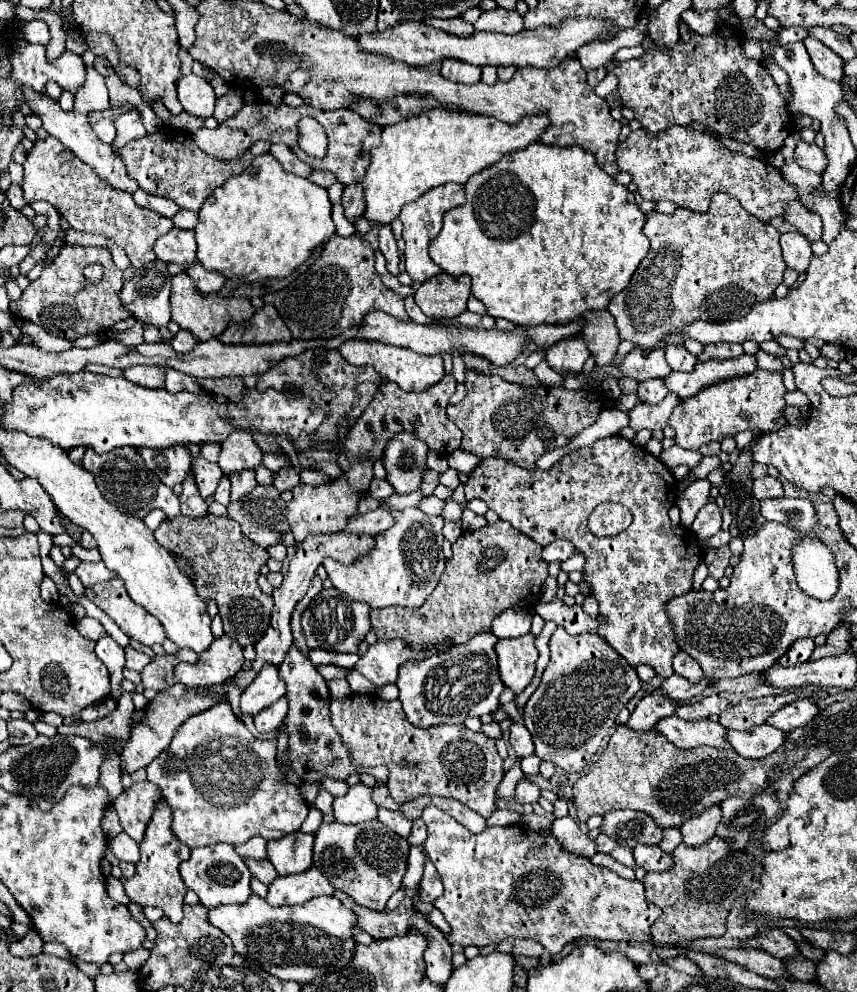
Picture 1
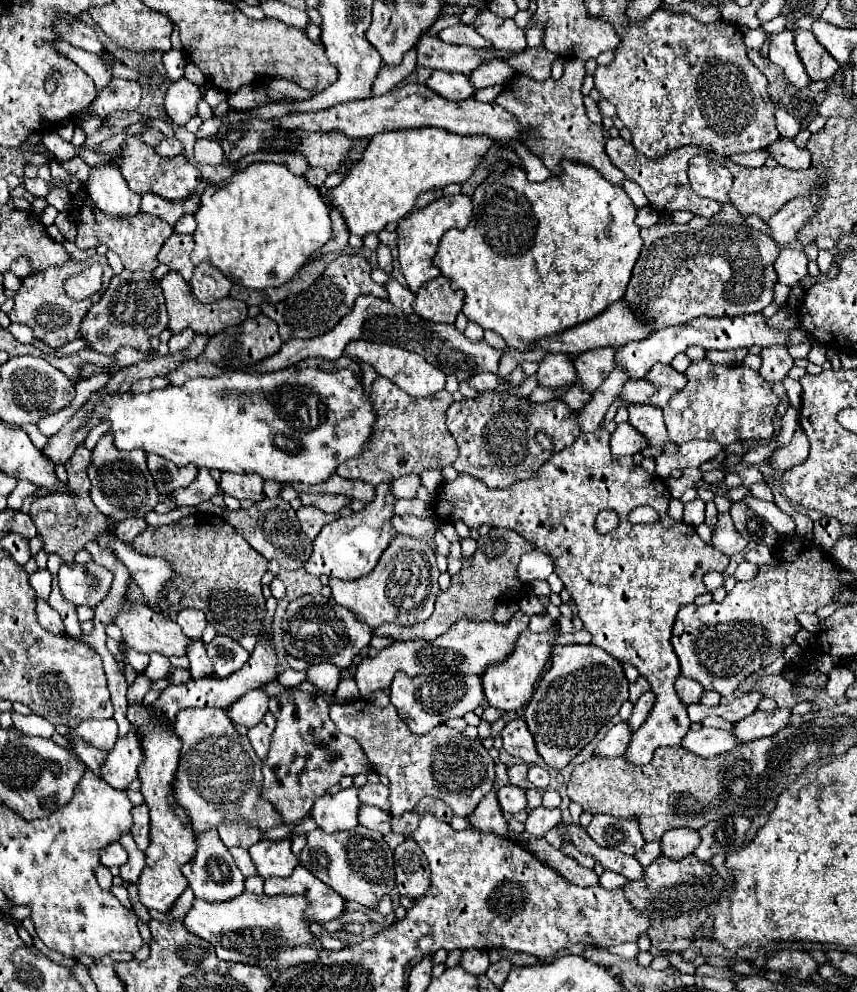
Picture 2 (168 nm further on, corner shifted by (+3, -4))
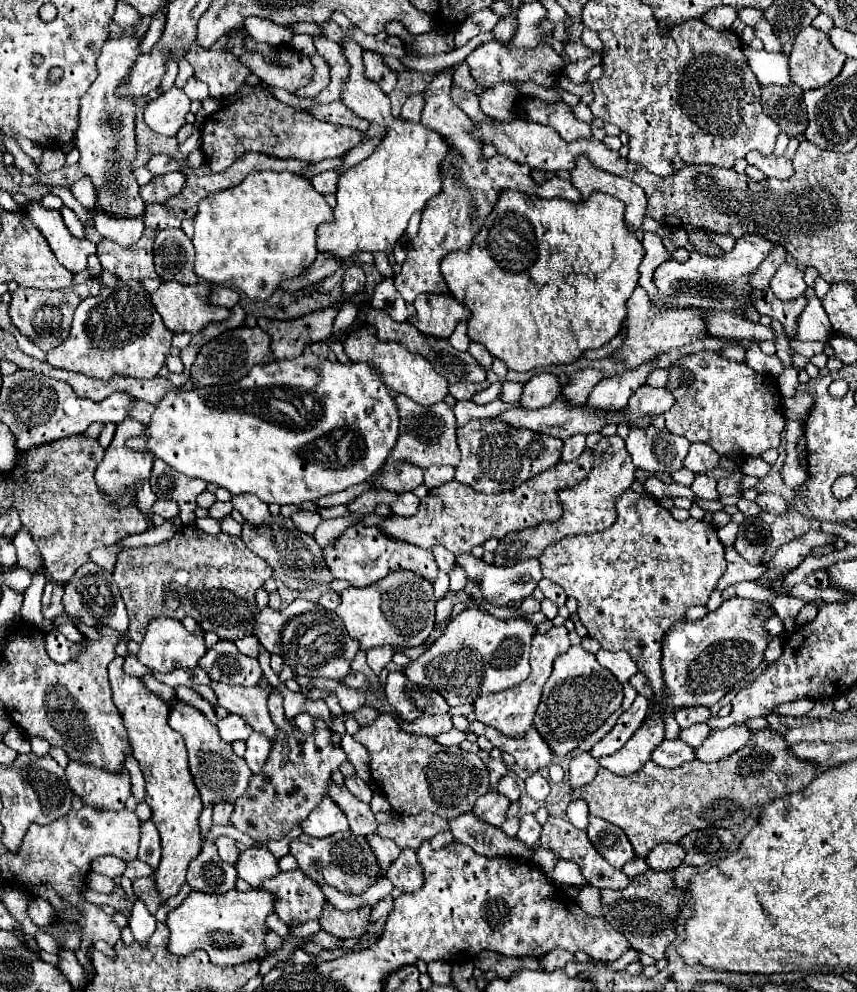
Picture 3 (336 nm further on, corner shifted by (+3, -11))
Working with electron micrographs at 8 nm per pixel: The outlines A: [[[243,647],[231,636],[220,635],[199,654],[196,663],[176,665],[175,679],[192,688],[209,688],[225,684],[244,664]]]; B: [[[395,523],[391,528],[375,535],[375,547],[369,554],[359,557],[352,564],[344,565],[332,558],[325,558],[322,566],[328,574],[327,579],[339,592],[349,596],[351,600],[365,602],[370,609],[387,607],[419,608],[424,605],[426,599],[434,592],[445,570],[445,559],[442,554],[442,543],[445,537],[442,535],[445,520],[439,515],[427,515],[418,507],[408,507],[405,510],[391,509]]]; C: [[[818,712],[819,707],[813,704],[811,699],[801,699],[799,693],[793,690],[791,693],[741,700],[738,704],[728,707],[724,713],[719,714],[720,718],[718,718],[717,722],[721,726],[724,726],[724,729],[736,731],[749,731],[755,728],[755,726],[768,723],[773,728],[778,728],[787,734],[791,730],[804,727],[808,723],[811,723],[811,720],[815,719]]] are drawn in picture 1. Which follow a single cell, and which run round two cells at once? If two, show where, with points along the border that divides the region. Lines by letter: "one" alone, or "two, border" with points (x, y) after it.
A: one
B: one
C: two, border (800, 699), (796, 699), (792, 703), (783, 705), (774, 711), (765, 720), (766, 722)

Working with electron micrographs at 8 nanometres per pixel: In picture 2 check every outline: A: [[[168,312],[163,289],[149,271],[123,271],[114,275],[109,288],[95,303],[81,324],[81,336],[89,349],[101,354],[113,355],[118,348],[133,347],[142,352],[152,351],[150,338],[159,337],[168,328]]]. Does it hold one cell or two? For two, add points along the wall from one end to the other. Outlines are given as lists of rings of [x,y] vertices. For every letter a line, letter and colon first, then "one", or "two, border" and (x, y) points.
A: one

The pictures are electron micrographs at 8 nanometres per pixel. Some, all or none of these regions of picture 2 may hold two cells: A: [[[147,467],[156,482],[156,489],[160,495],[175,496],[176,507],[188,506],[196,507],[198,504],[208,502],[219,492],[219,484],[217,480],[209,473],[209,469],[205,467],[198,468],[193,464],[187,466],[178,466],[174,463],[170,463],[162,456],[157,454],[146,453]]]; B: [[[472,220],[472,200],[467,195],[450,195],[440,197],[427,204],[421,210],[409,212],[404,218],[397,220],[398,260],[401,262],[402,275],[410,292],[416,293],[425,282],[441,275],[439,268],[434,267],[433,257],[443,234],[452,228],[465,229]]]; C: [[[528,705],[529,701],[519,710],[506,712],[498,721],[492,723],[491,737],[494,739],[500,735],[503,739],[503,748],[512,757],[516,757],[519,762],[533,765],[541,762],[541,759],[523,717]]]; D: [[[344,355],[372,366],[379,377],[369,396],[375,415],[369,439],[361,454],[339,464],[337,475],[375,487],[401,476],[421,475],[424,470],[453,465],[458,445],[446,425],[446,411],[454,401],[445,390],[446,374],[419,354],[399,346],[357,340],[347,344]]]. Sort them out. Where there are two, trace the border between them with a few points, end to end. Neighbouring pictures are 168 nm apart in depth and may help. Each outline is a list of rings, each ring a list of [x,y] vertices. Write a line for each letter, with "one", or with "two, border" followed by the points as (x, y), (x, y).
A: two, border (198, 468), (194, 478), (185, 487), (171, 492)
B: one
C: two, border (522, 717), (512, 718), (502, 728), (499, 732), (500, 734)
D: two, border (379, 376), (390, 379), (402, 391), (413, 397), (424, 397), (439, 389), (444, 389)

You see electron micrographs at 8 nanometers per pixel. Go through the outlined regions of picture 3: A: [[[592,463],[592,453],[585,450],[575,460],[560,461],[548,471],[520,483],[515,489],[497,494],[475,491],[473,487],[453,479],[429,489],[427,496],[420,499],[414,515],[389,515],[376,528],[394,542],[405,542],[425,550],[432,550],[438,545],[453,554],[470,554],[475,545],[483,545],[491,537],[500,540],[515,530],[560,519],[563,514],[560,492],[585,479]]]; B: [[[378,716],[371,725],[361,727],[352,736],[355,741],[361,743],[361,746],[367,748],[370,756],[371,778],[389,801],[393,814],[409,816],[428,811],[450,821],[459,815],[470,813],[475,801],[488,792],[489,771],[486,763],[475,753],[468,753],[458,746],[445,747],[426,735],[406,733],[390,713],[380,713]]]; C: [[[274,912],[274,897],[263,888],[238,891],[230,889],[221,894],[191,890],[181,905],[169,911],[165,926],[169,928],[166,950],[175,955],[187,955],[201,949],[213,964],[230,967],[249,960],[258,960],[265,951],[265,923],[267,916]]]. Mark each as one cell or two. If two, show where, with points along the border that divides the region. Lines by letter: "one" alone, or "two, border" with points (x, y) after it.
A: one
B: one
C: one

